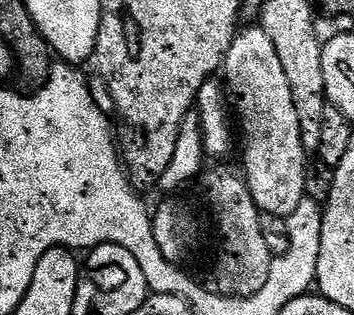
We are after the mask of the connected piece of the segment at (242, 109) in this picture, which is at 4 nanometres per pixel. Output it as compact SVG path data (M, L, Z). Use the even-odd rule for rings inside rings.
M259 26L244 28L235 35L234 41L230 44L224 65L224 73L226 72L224 88L232 101L233 111L234 108L238 111L236 132L237 135L238 132L242 135L243 169L241 168L241 171L244 173L246 185L250 188L250 193L259 212L288 218L296 210L296 206L306 199L304 174L308 163L308 151L301 140L300 118L292 100L292 89L288 84L283 63L280 62L279 55L276 54L276 48L273 46L271 38L268 38Z

